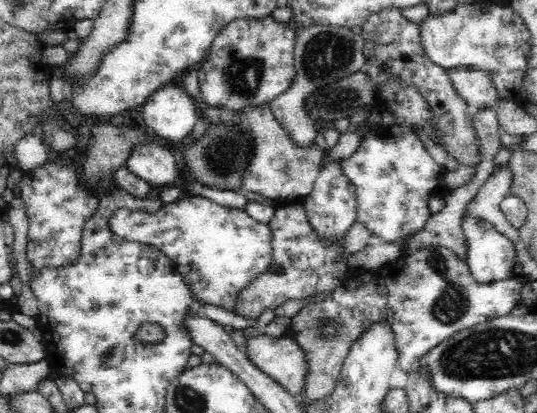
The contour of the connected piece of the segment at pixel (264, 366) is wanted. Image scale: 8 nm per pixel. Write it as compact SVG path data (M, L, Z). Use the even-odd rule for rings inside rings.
M263 334L245 337L247 358L281 384L291 395L298 397L304 391L309 371L309 359L293 336L270 337Z

